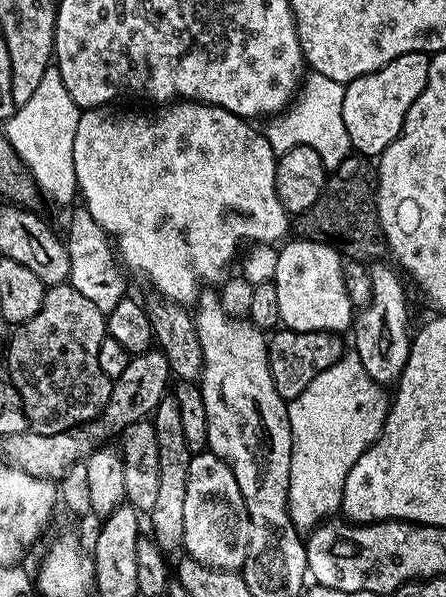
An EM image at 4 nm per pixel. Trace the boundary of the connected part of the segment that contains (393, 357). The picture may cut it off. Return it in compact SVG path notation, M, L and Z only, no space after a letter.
M378 262L369 269L372 278L372 298L357 313L352 325L353 355L360 358L367 374L383 386L397 385L398 379L402 377L402 371L408 362L412 339L410 308L406 305L406 288L402 285L403 277L393 267L391 268L386 265L386 262Z

